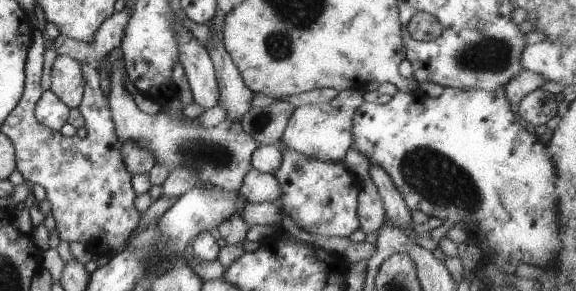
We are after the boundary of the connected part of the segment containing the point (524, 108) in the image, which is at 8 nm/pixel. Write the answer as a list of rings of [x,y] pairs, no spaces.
[[[538,87],[519,99],[516,113],[525,122],[537,127],[540,124],[546,124],[551,117],[556,115],[556,105],[554,95]]]

